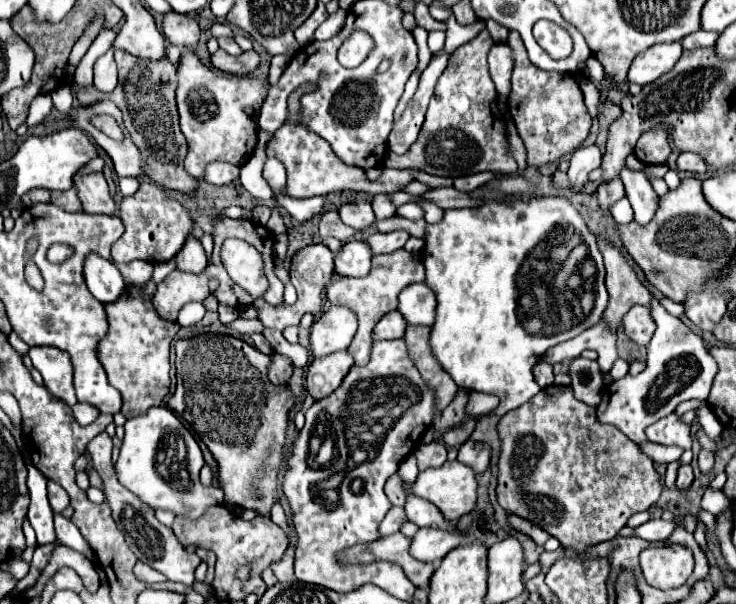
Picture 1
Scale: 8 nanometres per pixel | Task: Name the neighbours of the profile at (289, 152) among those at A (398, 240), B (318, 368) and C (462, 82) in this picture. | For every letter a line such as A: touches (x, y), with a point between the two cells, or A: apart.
A: apart
B: apart
C: touches (399, 168)

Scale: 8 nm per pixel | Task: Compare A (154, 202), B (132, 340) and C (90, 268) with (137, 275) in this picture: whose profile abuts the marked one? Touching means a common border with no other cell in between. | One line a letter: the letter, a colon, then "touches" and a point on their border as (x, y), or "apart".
A: touches (136, 258)
B: touches (138, 286)
C: touches (121, 274)

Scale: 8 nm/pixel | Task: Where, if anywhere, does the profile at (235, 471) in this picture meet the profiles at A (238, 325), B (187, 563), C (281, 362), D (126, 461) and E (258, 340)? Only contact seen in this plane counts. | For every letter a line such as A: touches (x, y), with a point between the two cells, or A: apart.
A: touches (236, 335)
B: apart
C: touches (269, 379)
D: touches (182, 420)
E: touches (257, 348)

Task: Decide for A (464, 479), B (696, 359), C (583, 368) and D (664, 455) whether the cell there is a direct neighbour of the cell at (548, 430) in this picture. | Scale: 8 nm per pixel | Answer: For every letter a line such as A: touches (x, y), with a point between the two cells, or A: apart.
A: apart
B: touches (615, 428)
C: touches (579, 399)
D: touches (646, 455)

